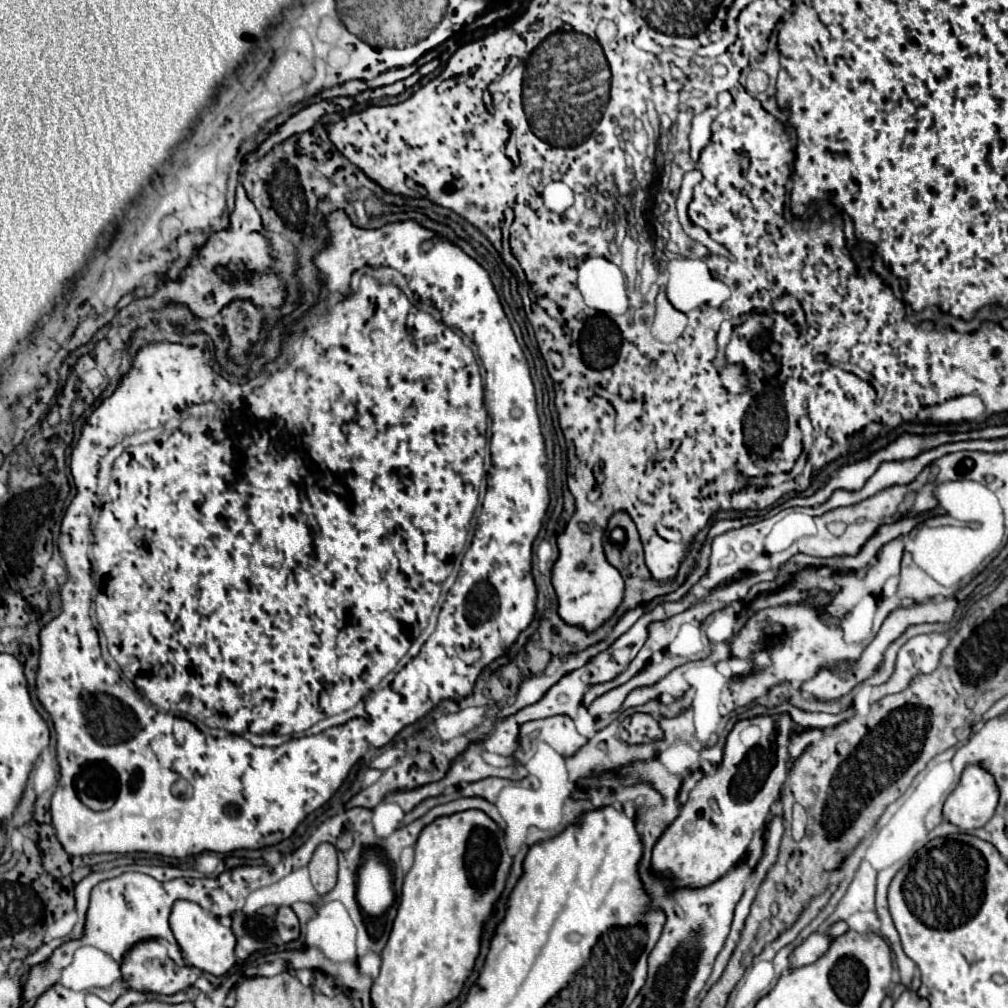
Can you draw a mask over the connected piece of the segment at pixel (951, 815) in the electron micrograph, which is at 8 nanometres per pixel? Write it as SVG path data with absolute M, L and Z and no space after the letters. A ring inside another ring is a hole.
M969 765L943 805L943 819L961 831L979 829L993 817L997 799L999 791L993 777L985 769Z

